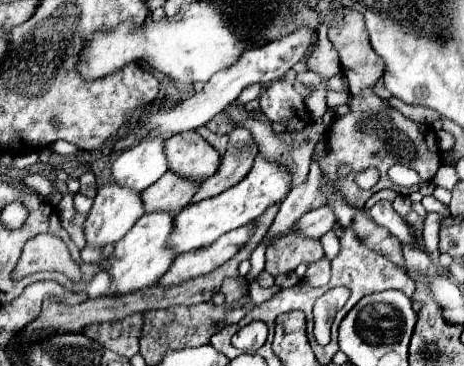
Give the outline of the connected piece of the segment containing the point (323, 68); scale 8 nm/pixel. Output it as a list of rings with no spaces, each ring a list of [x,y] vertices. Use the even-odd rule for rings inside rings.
[[[322,23],[316,31],[317,41],[313,45],[313,51],[307,57],[307,69],[317,73],[323,79],[331,79],[333,75],[337,75],[341,71],[339,65],[339,55],[333,49],[331,41],[327,39],[328,28]]]

